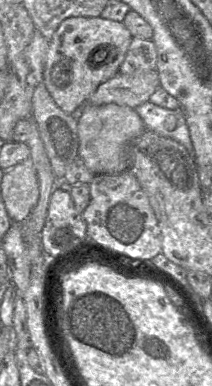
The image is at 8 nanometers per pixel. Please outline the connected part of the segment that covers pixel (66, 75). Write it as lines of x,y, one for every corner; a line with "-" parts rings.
69,17
63,20
46,54
43,78
56,104
67,114
77,115
99,85
119,72
131,39
122,22
102,17

